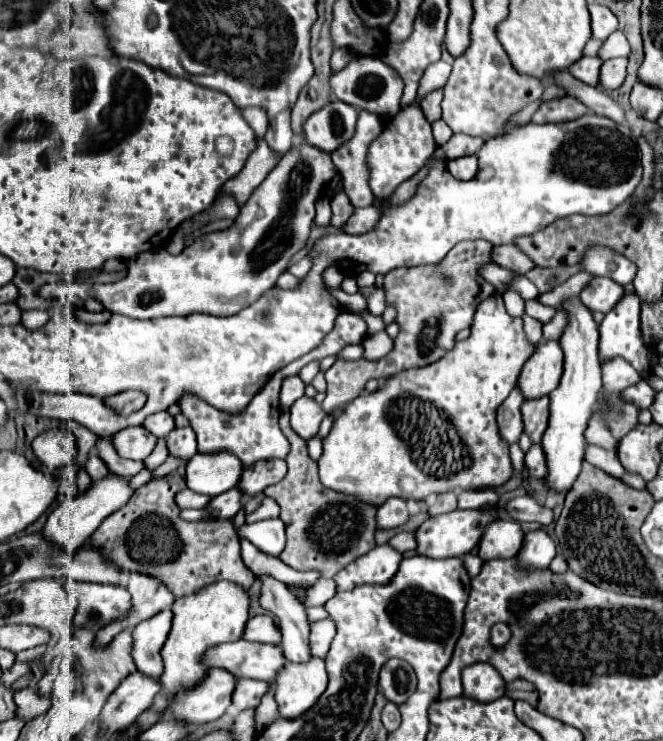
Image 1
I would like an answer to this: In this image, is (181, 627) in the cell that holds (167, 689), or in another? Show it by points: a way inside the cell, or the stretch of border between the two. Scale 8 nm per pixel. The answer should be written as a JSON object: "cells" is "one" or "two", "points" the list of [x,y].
{"cells":"one","points":[[174,657]]}

